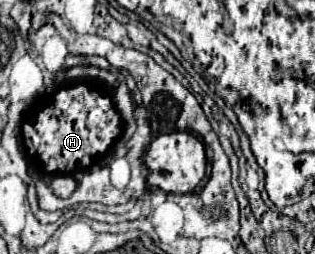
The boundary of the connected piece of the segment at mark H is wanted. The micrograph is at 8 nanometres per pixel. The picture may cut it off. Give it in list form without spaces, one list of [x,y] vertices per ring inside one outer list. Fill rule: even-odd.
[[[84,82],[60,88],[52,102],[40,110],[34,122],[24,130],[24,146],[30,156],[42,162],[50,174],[74,174],[86,170],[98,156],[106,154],[122,132],[122,118],[114,108],[112,96],[100,94]]]

